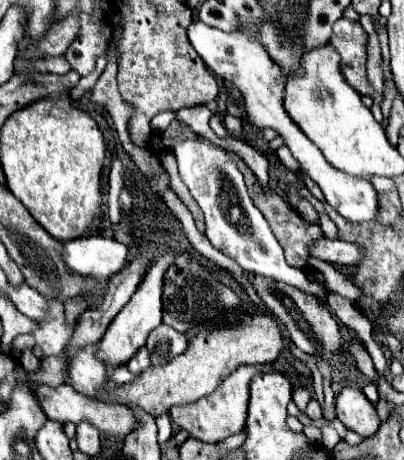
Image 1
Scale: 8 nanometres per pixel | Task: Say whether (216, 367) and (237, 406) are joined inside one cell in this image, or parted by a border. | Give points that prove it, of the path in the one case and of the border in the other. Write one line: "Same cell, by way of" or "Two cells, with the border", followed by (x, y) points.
Two cells, with the border (169, 414), (171, 407), (192, 403), (201, 399), (201, 397), (210, 395), (239, 367), (245, 365), (263, 366), (268, 362), (273, 364)

